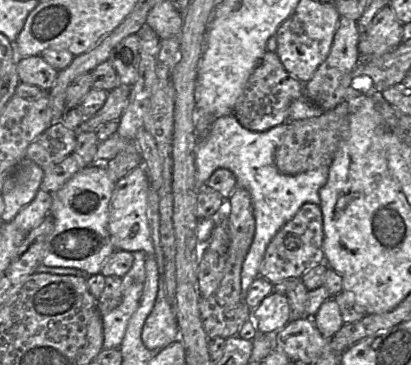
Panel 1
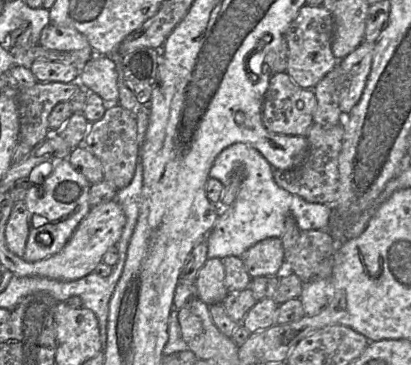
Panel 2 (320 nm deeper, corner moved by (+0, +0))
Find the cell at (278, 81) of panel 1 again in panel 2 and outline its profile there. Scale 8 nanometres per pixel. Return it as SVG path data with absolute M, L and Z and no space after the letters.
M286 72L272 74L264 97L262 121L272 133L307 137L313 122L317 100L314 91L298 86Z

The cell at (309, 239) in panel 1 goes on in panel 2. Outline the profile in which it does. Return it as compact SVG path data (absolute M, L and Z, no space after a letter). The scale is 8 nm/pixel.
M267 238L250 247L240 257L251 278L280 276L285 271L285 251L281 238Z

